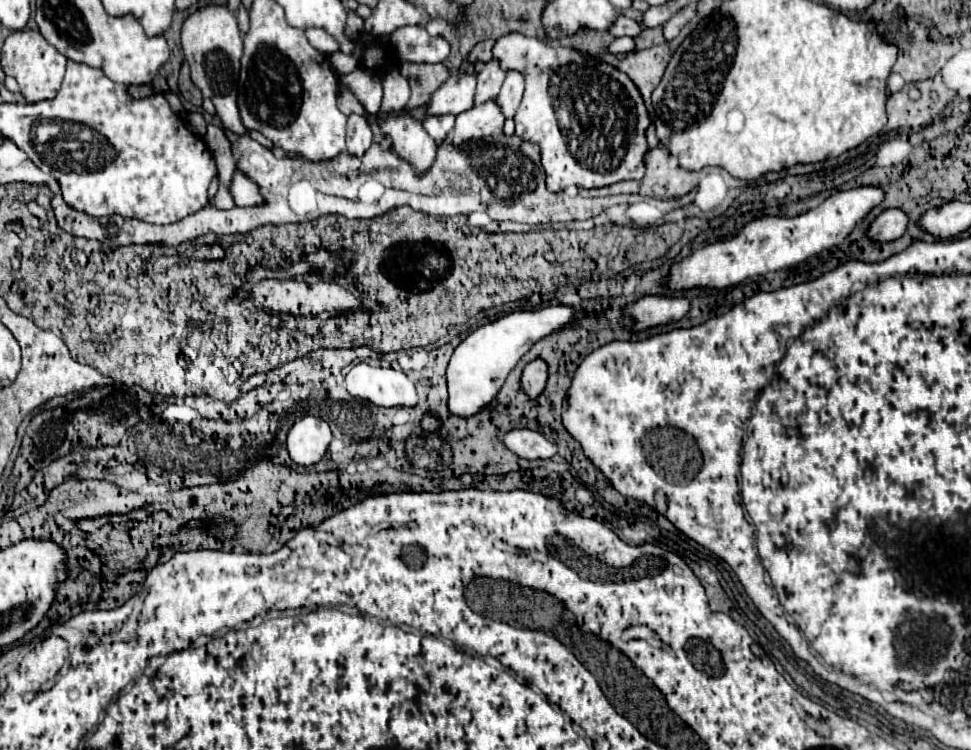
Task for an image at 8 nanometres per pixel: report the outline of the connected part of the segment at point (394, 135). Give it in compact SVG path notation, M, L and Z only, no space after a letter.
M409 114L381 120L381 130L391 138L395 154L411 164L415 174L425 174L437 156L437 144L427 136L423 124Z

